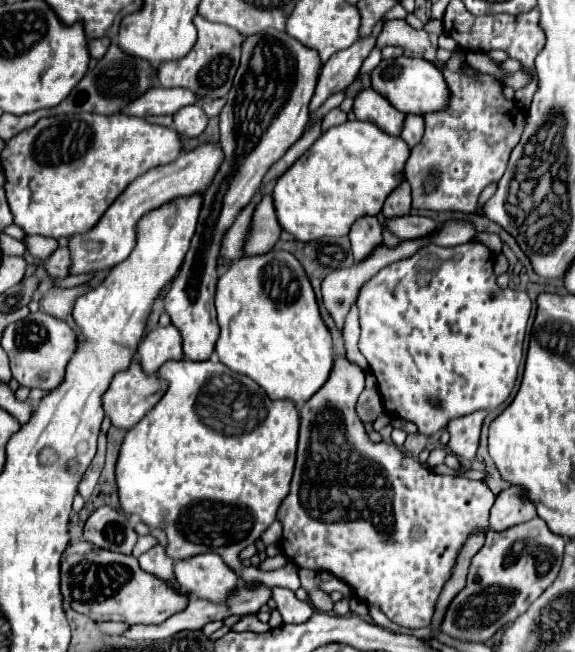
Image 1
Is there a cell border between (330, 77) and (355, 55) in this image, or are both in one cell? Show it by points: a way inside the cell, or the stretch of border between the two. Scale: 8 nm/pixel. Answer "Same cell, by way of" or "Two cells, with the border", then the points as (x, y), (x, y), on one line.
Same cell, by way of (344, 73)

